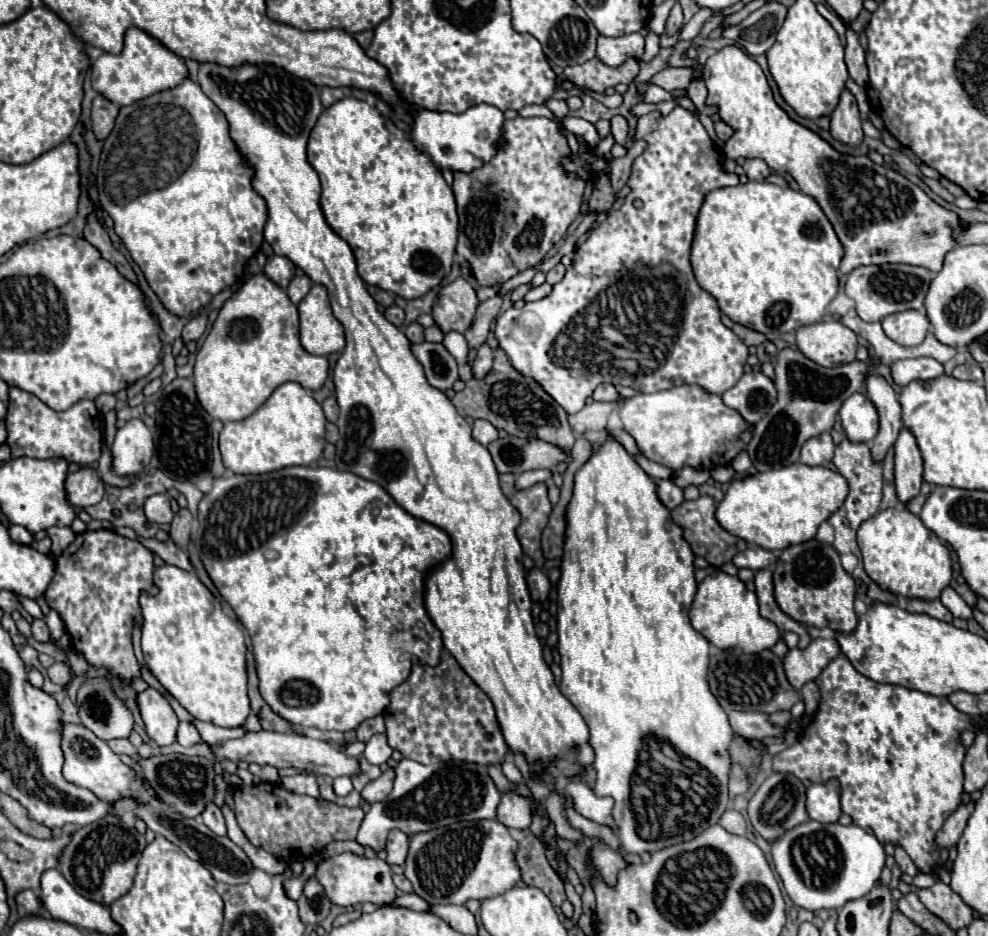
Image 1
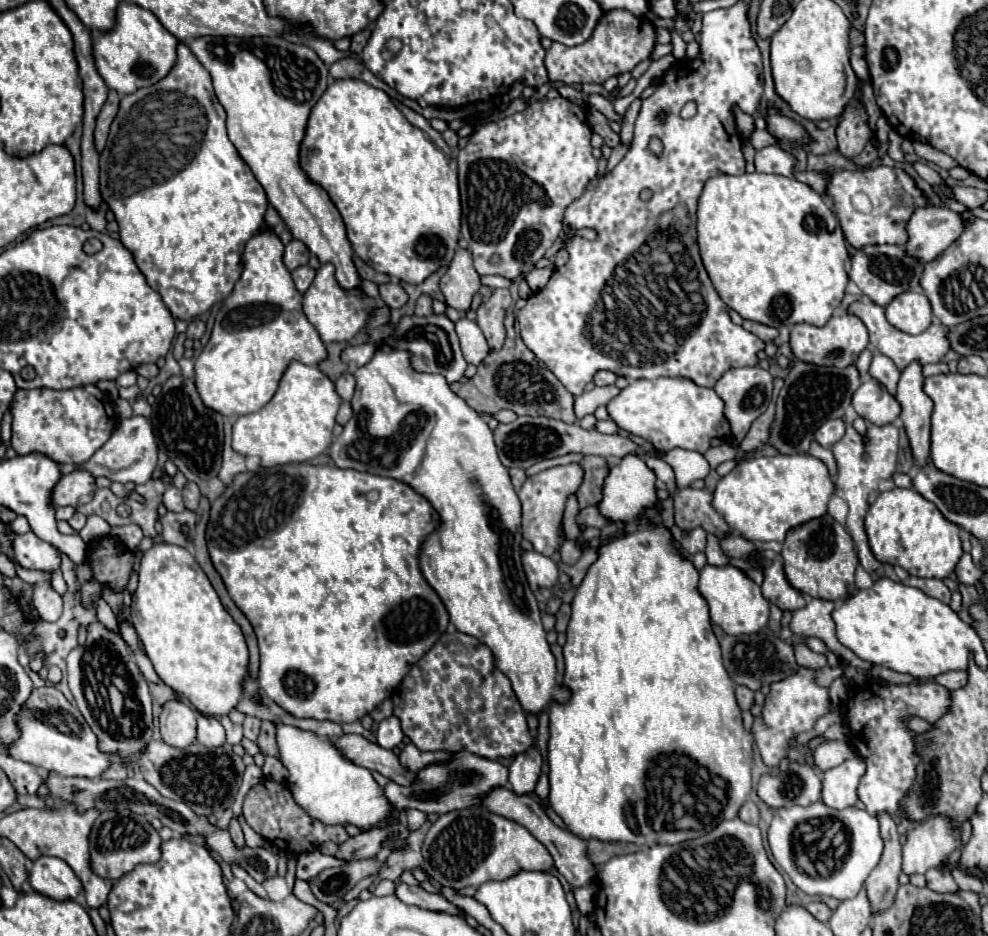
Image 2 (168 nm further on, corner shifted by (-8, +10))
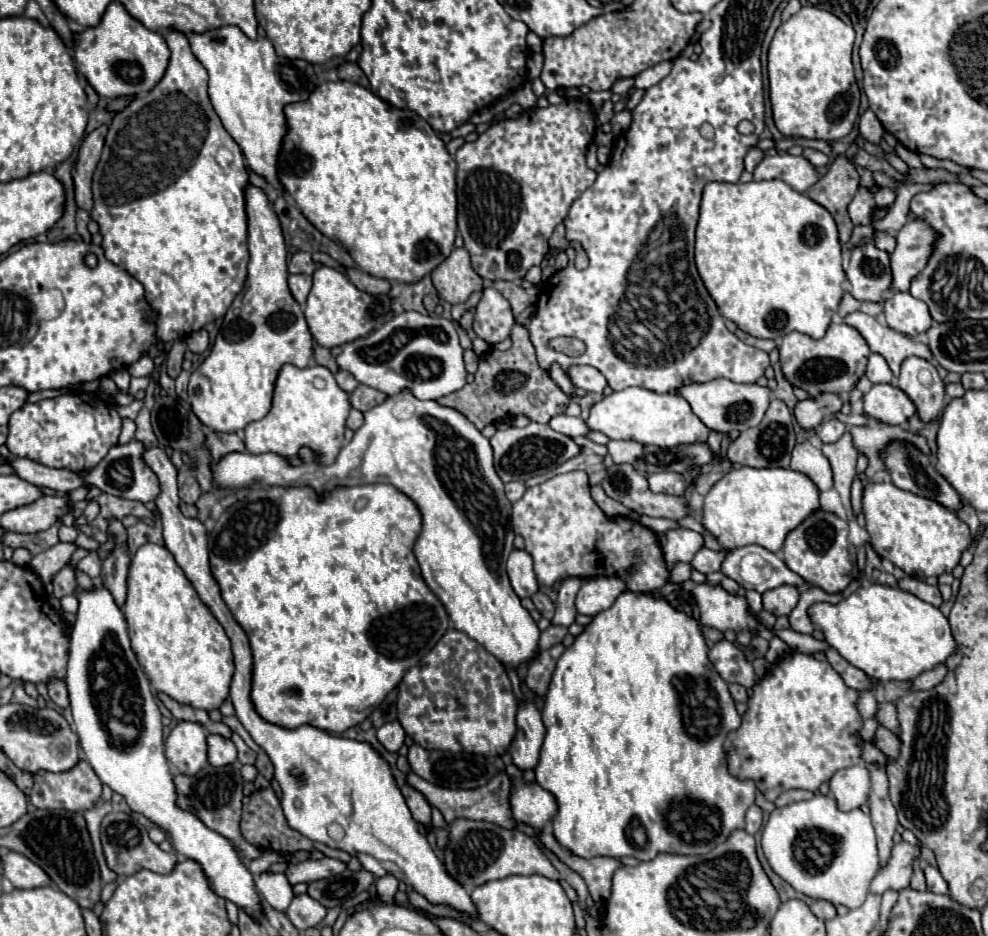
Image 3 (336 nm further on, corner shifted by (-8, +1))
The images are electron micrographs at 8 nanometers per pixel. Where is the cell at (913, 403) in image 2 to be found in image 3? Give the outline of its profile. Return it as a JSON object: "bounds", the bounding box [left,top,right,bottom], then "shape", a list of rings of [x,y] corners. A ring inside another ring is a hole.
{"bounds":[896,356,946,422],"shape":[[[910,356],[904,360],[896,386],[912,398],[924,422],[934,420],[946,406],[944,382],[936,366],[924,358]]]}

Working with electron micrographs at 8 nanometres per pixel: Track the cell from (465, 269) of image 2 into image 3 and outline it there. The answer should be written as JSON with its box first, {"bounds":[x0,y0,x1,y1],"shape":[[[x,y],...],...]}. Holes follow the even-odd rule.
{"bounds":[432,248,482,304],"shape":[[[454,248],[452,254],[432,270],[432,284],[440,298],[450,304],[466,302],[476,290],[482,290],[482,278],[470,266],[470,254],[466,248]]]}

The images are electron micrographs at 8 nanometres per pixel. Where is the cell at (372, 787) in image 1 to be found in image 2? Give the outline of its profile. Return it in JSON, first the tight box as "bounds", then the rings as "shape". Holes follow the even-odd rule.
{"bounds":[400,743,450,773],"shape":[[[408,743],[408,745],[402,749],[402,753],[400,753],[402,767],[404,767],[406,771],[412,771],[412,773],[420,771],[422,767],[426,767],[426,765],[430,765],[430,763],[448,761],[448,757],[450,757],[450,753],[446,753],[446,751],[424,753],[424,751],[420,751],[416,745],[412,745],[412,743]]]}

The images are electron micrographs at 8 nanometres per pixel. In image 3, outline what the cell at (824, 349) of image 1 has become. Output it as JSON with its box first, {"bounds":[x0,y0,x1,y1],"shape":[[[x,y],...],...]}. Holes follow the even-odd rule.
{"bounds":[780,324,870,396],"shape":[[[830,324],[826,330],[826,336],[820,340],[812,340],[810,336],[804,336],[800,332],[790,332],[782,338],[780,350],[780,366],[784,378],[804,392],[818,396],[824,392],[842,394],[846,396],[860,376],[866,372],[870,348],[866,340],[848,324]]]}

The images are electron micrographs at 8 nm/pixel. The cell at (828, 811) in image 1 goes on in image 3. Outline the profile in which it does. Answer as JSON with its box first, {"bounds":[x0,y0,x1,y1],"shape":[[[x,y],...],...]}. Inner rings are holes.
{"bounds":[830,766,870,810],"shape":[[[864,766],[838,770],[830,780],[830,794],[838,800],[840,810],[860,808],[870,794],[870,772]]]}

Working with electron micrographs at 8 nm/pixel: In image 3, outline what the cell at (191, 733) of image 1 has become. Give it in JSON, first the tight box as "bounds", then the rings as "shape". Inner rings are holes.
{"bounds":[208,734,238,766],"shape":[[[208,734],[208,762],[212,766],[228,766],[238,760],[238,752],[232,740]]]}

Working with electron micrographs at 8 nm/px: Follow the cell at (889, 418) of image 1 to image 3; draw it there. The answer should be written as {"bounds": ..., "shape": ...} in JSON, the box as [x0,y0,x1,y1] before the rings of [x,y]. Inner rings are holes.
{"bounds":[866,354,892,384],"shape":[[[870,354],[870,360],[868,360],[868,370],[866,370],[866,376],[878,384],[878,382],[884,382],[884,384],[890,384],[892,382],[892,372],[890,368],[886,366],[886,360],[880,356],[880,354]]]}

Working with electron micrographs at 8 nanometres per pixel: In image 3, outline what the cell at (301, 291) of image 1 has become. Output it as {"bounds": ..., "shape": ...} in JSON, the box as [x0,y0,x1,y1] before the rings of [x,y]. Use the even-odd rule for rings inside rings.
{"bounds":[288,274,312,306],"shape":[[[292,274],[288,276],[288,286],[290,286],[290,292],[292,296],[296,298],[296,302],[300,306],[304,306],[306,302],[306,296],[312,288],[312,276],[306,276],[306,274]]]}

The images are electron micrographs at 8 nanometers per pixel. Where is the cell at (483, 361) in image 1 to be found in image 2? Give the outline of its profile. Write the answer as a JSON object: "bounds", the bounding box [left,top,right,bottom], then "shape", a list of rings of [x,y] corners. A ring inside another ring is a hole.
{"bounds":[478,289,510,351],"shape":[[[494,289],[492,297],[478,307],[478,325],[484,331],[484,337],[490,345],[490,351],[498,351],[504,345],[504,313],[510,305],[508,289]]]}

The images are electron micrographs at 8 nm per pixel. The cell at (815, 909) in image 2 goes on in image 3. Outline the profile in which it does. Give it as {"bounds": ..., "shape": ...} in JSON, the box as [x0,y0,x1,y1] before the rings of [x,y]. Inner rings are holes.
{"bounds":[810,900,836,920],"shape":[[[816,900],[810,908],[812,908],[812,912],[814,912],[820,920],[830,920],[830,918],[836,916],[834,904],[830,904],[830,902],[826,902],[826,900]]]}

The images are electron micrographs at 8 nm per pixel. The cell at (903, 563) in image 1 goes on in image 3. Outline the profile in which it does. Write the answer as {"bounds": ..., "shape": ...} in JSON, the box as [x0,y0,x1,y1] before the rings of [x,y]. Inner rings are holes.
{"bounds":[862,482,972,578],"shape":[[[866,482],[862,510],[866,530],[878,556],[888,558],[894,566],[912,576],[918,574],[920,578],[928,578],[952,572],[958,566],[962,552],[972,542],[970,528],[956,516],[956,512],[946,510],[946,506],[930,498],[900,490],[892,482]]]}

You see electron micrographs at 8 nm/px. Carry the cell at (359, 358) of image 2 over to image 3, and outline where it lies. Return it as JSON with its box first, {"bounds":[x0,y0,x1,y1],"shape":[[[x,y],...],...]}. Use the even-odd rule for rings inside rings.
{"bounds":[336,312,466,400],"shape":[[[402,312],[376,328],[366,338],[356,338],[340,346],[336,362],[342,370],[354,374],[360,384],[382,390],[388,396],[408,388],[418,400],[436,400],[466,384],[462,346],[454,324],[440,316],[420,312]]]}

